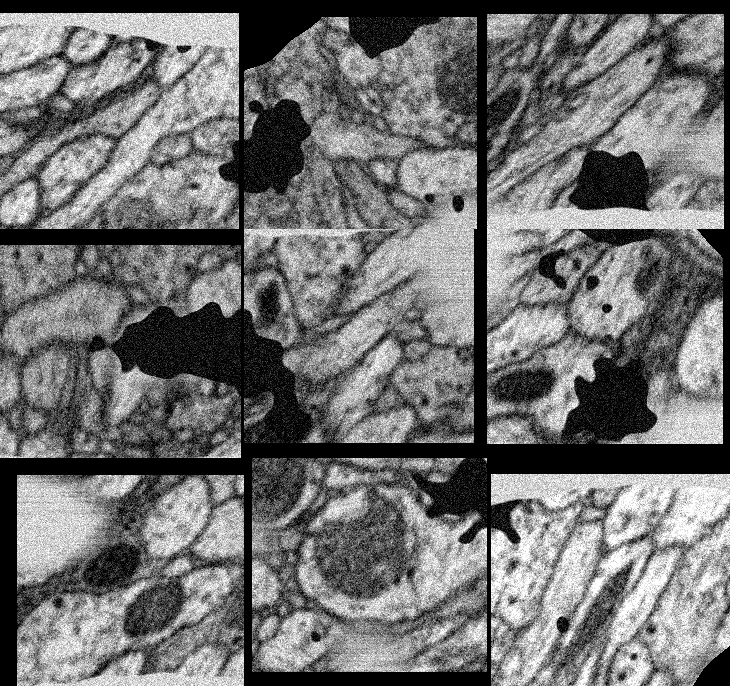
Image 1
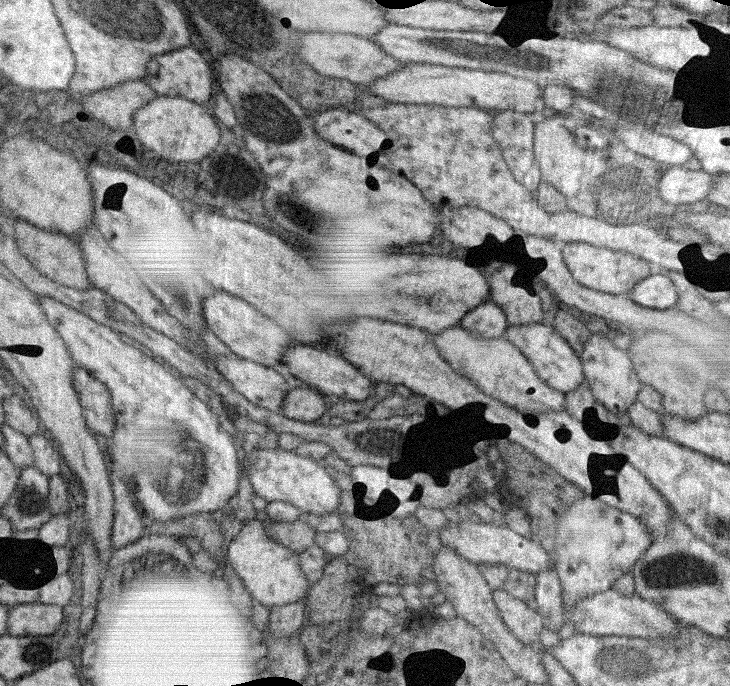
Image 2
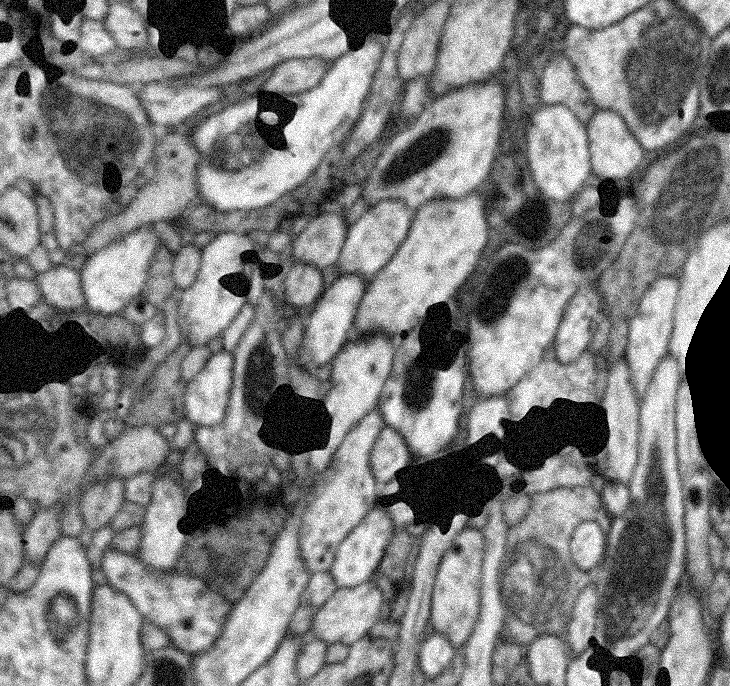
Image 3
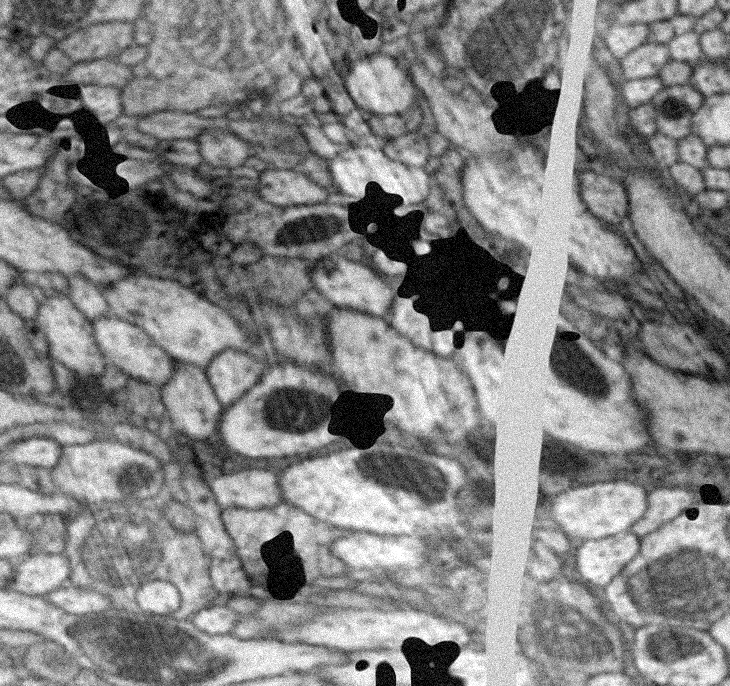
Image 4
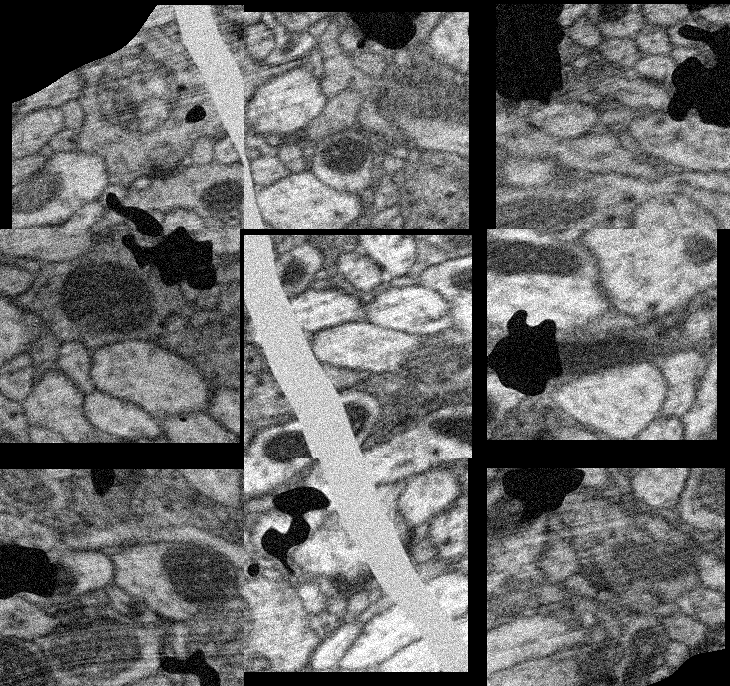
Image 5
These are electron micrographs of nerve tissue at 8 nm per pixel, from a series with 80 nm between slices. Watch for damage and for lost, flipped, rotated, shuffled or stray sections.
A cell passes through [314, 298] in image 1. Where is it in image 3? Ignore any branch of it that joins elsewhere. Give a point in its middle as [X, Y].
[183, 606]

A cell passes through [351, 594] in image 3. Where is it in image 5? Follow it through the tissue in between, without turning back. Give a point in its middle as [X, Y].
[54, 404]

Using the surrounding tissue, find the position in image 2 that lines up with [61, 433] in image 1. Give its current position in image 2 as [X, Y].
[552, 598]

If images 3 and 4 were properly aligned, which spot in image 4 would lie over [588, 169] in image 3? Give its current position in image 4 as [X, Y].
[589, 539]

